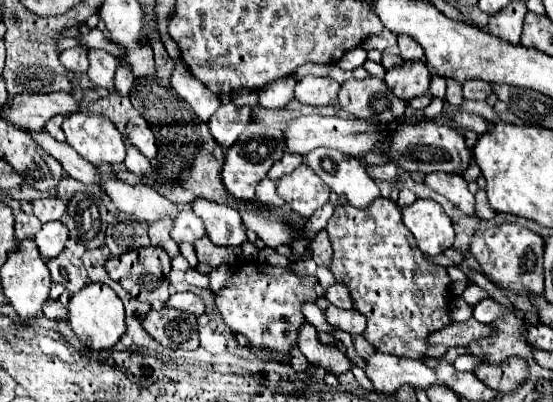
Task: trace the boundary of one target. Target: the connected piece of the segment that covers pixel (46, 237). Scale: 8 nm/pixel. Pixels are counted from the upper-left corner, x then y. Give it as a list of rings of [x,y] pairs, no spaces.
[[[61,221],[45,223],[43,229],[35,235],[35,243],[37,243],[37,247],[45,259],[57,257],[65,249],[67,239],[69,239],[67,227]]]

